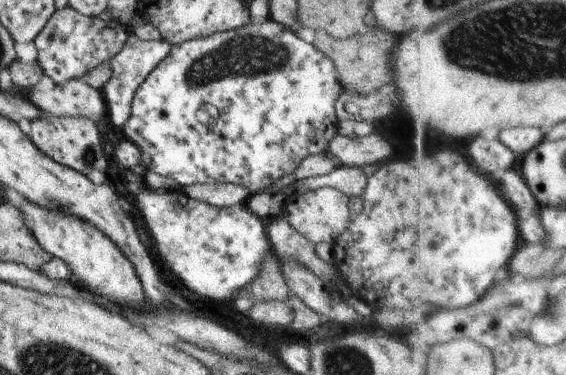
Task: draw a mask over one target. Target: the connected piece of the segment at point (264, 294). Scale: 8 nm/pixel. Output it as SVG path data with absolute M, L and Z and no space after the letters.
M267 253L257 277L253 277L249 281L249 285L245 285L244 294L253 302L257 301L286 301L290 291L285 285L285 281L281 279L281 271L277 265L277 258Z

